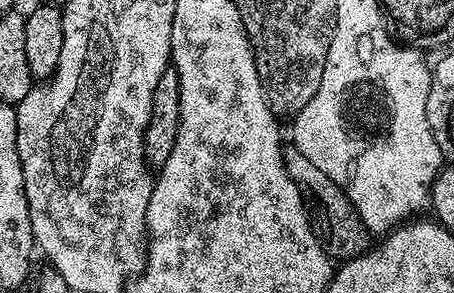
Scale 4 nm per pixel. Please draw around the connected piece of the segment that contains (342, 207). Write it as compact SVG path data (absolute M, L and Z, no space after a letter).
M286 146L283 158L291 181L295 181L297 188L307 196L307 206L315 216L317 240L321 242L321 246L325 248L329 258L334 261L344 261L353 259L356 255L361 255L369 250L371 232L351 205L349 198L345 196L345 190L339 185L335 185L335 181L331 181L331 177L327 177L323 173L323 169L311 165L311 161L307 161L307 157L303 157L303 153L299 153L297 147Z

